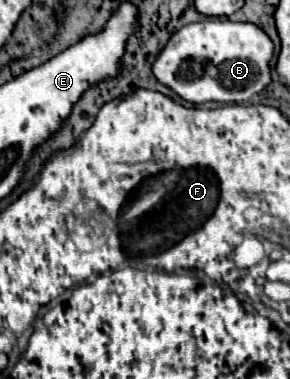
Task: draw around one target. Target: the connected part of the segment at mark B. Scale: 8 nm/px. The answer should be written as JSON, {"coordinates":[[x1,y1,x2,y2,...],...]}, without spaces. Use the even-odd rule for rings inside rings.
{"coordinates":[[206,19,190,23,172,35,164,51,154,61,154,75,174,89,184,101,244,103,270,85,270,61,274,43,254,23,234,23,228,19]]}

